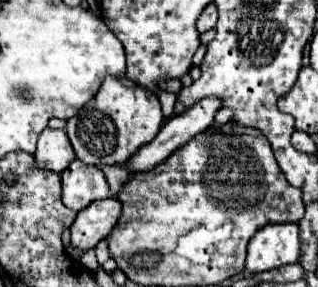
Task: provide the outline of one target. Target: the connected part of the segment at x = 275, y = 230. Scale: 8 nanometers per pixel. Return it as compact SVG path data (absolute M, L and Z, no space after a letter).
M271 223L259 229L247 245L247 271L271 271L299 259L297 223Z

